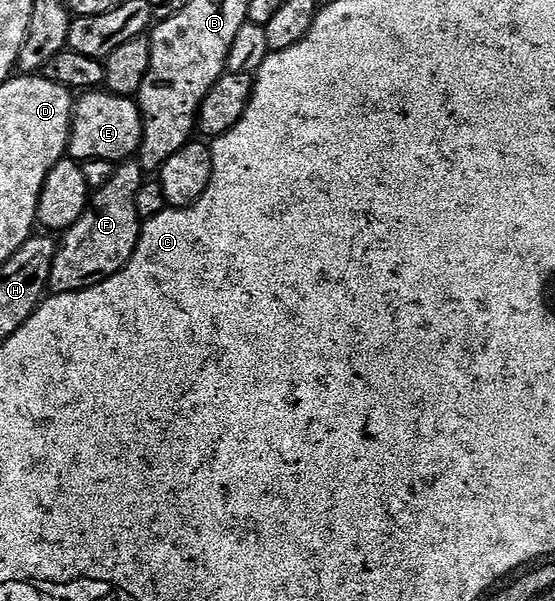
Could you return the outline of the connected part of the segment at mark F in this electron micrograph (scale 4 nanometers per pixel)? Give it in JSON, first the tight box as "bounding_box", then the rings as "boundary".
{"bounding_box":[48,161,144,293],"boundary":[[[123,161],[112,176],[89,197],[89,205],[74,226],[63,233],[48,278],[53,293],[76,293],[101,284],[124,268],[137,248],[142,221],[135,209],[135,195],[144,183],[139,161]]]}

